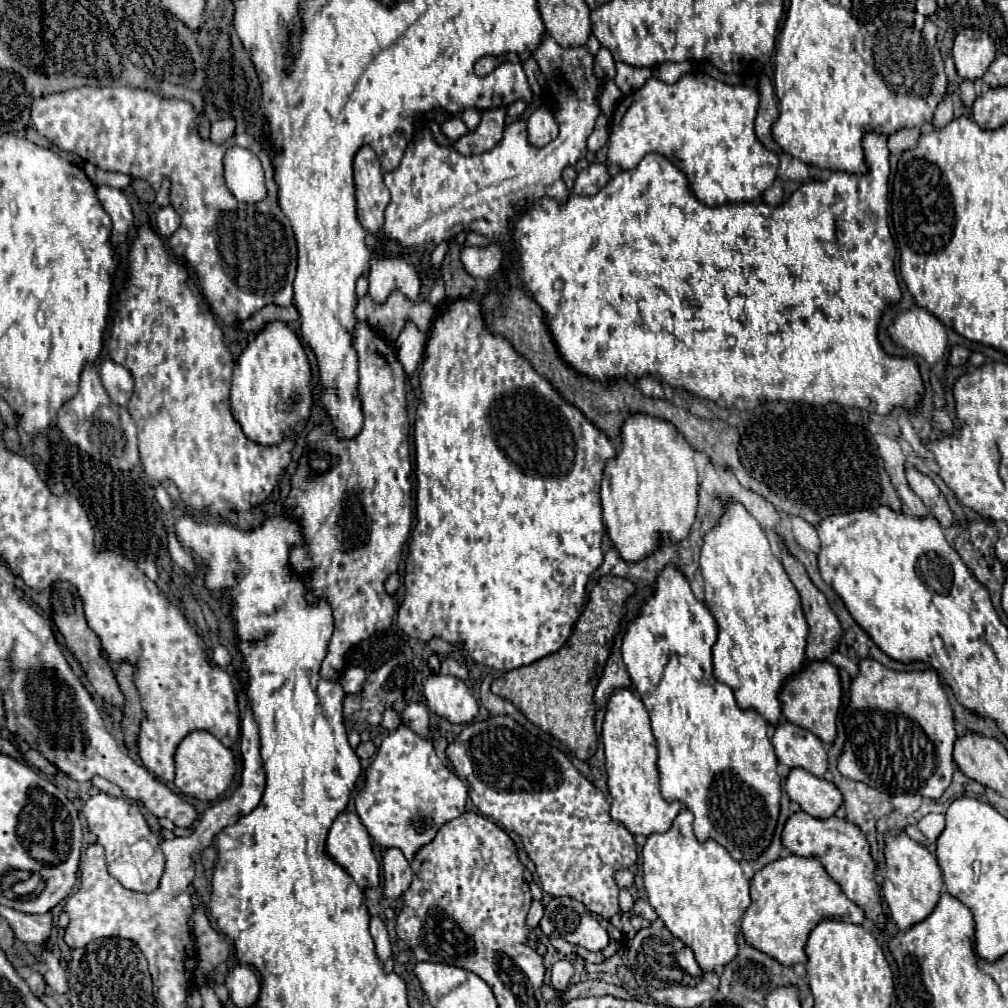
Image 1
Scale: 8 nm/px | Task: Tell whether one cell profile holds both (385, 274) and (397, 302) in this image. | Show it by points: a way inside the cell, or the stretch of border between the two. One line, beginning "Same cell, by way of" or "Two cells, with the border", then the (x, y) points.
Two cells, with the border (368, 295), (376, 302), (384, 303), (388, 296), (395, 289), (398, 289), (408, 298), (419, 300)

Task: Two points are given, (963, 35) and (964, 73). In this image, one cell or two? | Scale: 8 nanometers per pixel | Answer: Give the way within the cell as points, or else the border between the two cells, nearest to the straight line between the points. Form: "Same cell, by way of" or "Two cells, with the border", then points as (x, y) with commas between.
Same cell, by way of (959, 54)

